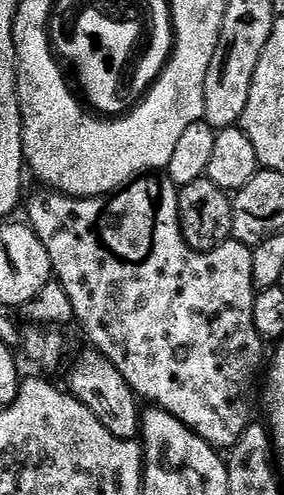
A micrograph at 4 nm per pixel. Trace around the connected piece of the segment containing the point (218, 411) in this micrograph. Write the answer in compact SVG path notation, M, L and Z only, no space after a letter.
M142 174L129 181L124 188L118 188L112 195L96 196L65 196L61 192L40 190L33 197L26 199L23 204L24 219L33 233L47 246L51 254L51 266L56 283L67 290L67 298L71 298L71 306L75 310L75 321L85 331L96 351L102 352L114 366L123 374L125 381L131 386L142 401L161 408L167 414L179 418L183 426L187 426L199 438L212 444L218 450L229 450L244 434L244 430L251 423L249 415L253 412L253 387L257 384L257 375L262 375L261 359L265 356L266 345L259 338L255 330L253 317L253 248L247 244L230 238L225 244L220 244L210 252L196 252L187 246L179 226L177 213L178 185L169 181L165 174Z

